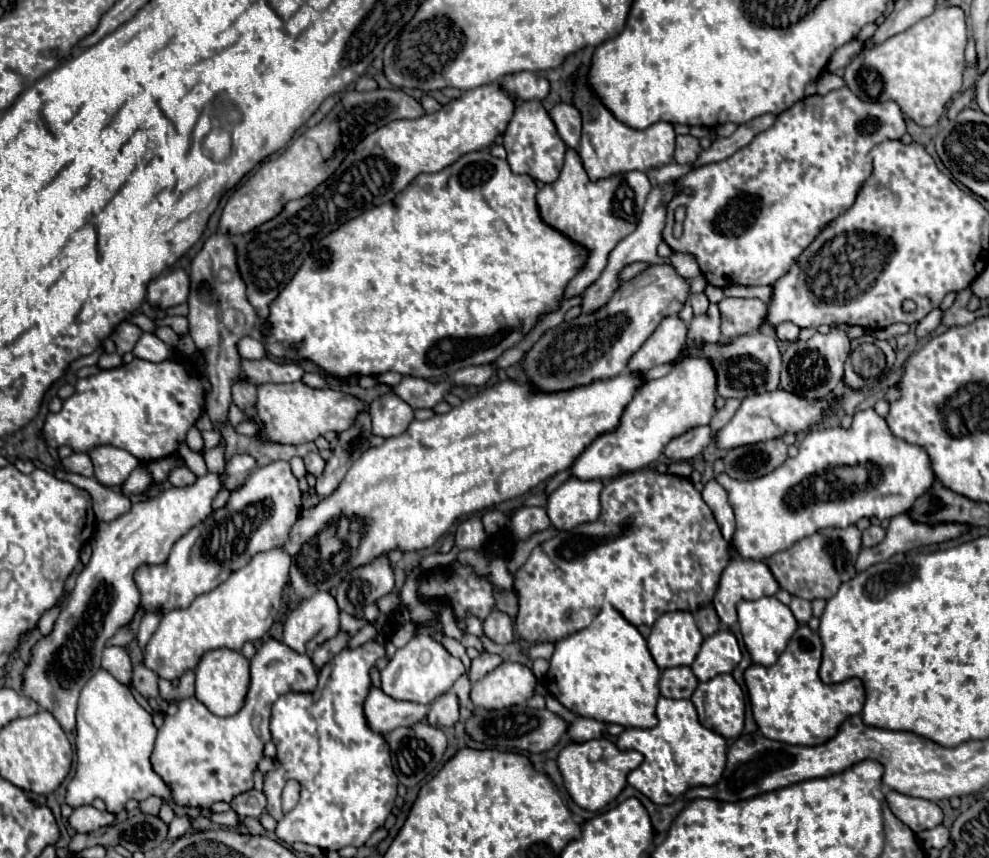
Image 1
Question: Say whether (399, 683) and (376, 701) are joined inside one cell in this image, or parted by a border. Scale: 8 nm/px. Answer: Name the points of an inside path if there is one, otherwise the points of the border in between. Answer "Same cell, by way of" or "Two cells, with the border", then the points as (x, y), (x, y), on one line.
Two cells, with the border (380, 688), (384, 693), (386, 693), (386, 695), (389, 695), (396, 701), (409, 701), (412, 703), (419, 703), (420, 705), (429, 706)

